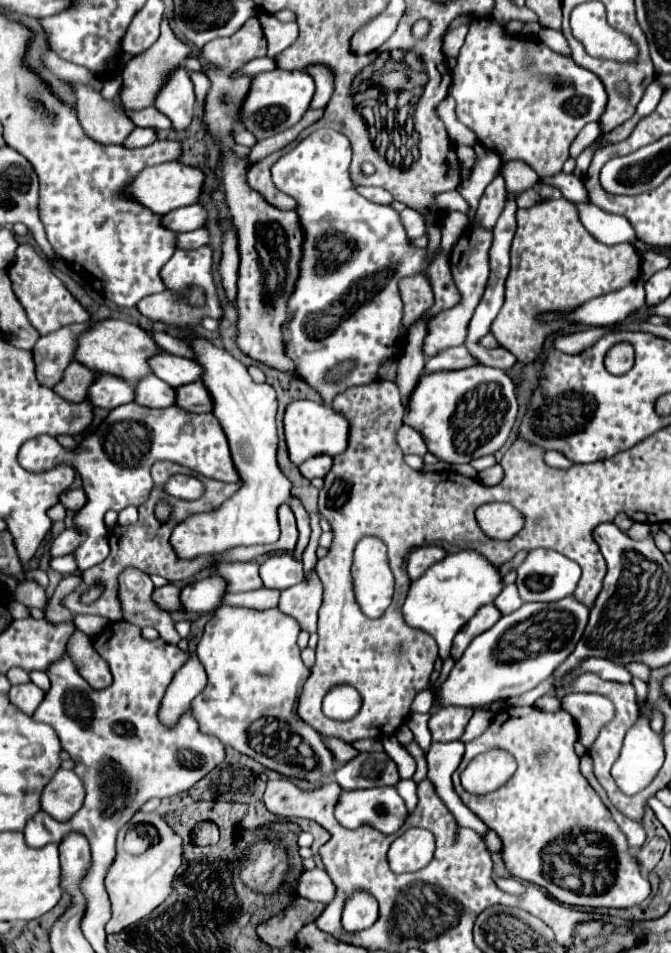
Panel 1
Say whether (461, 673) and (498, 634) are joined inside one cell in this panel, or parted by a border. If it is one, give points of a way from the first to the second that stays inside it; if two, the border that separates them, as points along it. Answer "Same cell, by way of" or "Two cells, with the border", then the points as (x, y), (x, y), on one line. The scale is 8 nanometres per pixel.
Same cell, by way of (462, 674)

